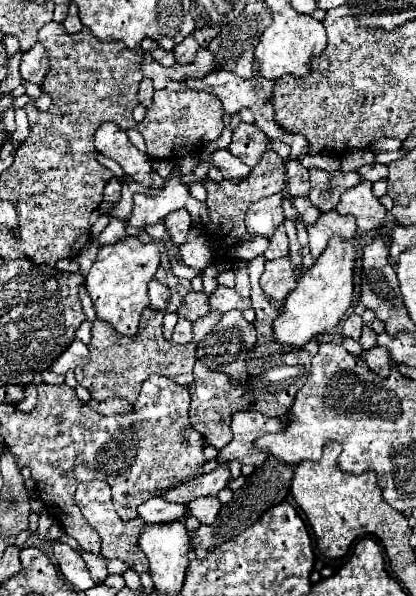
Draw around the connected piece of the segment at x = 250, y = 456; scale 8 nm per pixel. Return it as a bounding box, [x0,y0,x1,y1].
[217,411,283,465]

